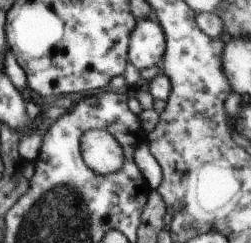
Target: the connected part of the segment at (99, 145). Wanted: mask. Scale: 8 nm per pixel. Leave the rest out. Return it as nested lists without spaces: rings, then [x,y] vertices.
[[[93,129],[81,139],[84,158],[89,167],[96,173],[105,174],[107,170],[121,169],[125,157],[122,147],[114,134],[106,129]]]

